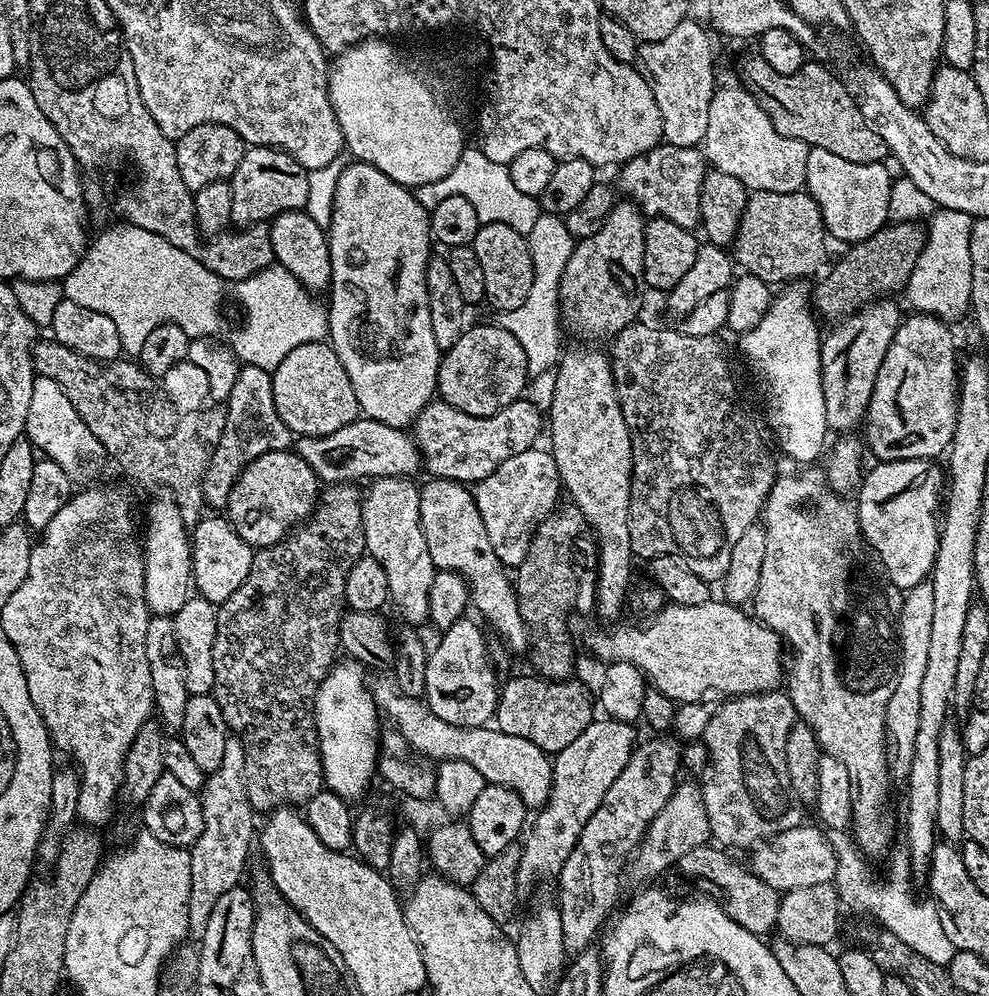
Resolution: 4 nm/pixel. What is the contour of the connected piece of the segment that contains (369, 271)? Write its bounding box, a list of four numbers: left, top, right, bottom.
[327,162,442,429]

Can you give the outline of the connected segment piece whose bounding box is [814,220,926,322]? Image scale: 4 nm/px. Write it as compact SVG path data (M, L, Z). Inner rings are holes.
M911 220L888 222L872 237L851 245L847 249L849 252L828 273L825 271L819 277L821 280L816 292L814 288L815 311L825 321L839 322L867 304L891 297L888 295L899 288L900 291L907 289L910 274L924 249L926 232L920 226Z

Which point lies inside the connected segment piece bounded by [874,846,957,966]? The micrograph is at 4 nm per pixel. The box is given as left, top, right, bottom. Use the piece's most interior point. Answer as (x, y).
(916, 922)

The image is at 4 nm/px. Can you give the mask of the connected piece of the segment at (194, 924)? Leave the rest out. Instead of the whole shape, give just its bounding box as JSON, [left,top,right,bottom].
[188,738,254,937]

